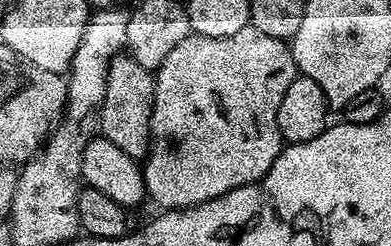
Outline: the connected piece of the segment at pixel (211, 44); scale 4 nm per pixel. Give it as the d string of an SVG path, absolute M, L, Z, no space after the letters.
M254 26L243 27L232 36L203 36L189 33L183 44L175 44L167 60L157 67L153 84L153 111L149 117L149 153L143 162L143 175L145 178L145 193L148 201L158 202L162 211L186 210L189 206L198 206L207 200L215 200L227 192L252 182L258 182L261 177L275 164L275 160L283 149L283 139L279 132L279 104L283 100L283 92L291 88L291 84L299 77L297 65L293 59L293 51L284 41L272 39L257 31Z

